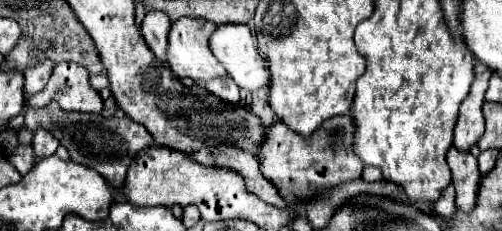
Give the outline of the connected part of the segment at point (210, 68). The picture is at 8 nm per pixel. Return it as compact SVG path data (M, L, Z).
M182 17L170 27L170 41L168 41L168 65L176 77L192 77L196 83L204 83L214 77L226 77L226 69L210 51L210 35L214 33L216 25L206 19L190 19Z

